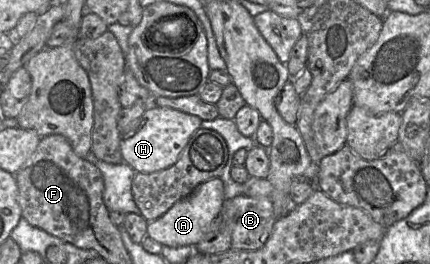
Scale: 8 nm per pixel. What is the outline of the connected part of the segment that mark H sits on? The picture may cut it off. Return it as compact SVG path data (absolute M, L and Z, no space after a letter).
M149 106L144 114L130 125L127 132L121 132L120 149L124 163L136 173L152 173L174 165L191 136L201 127L198 116L172 108Z

